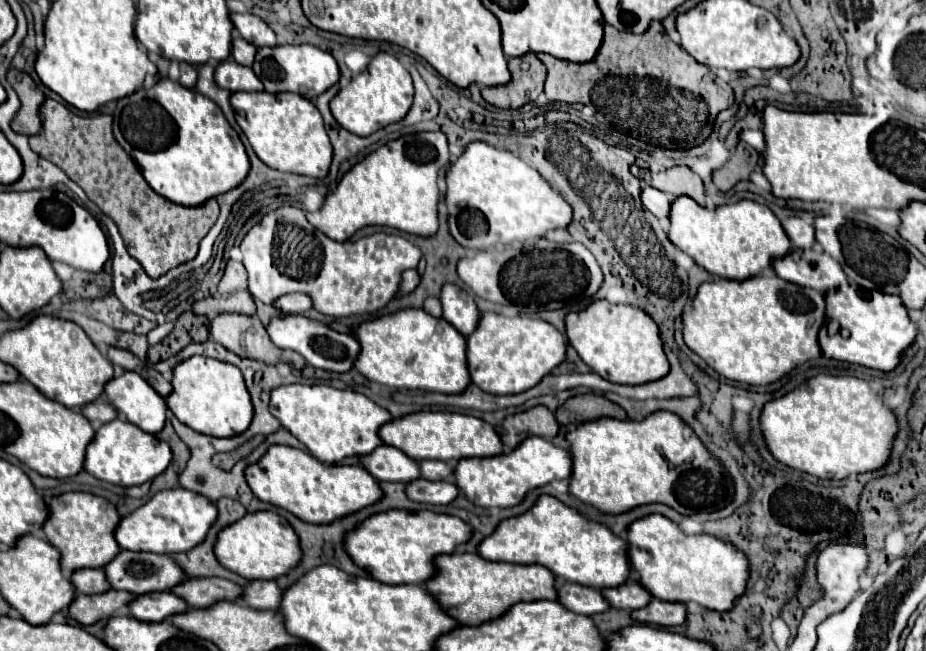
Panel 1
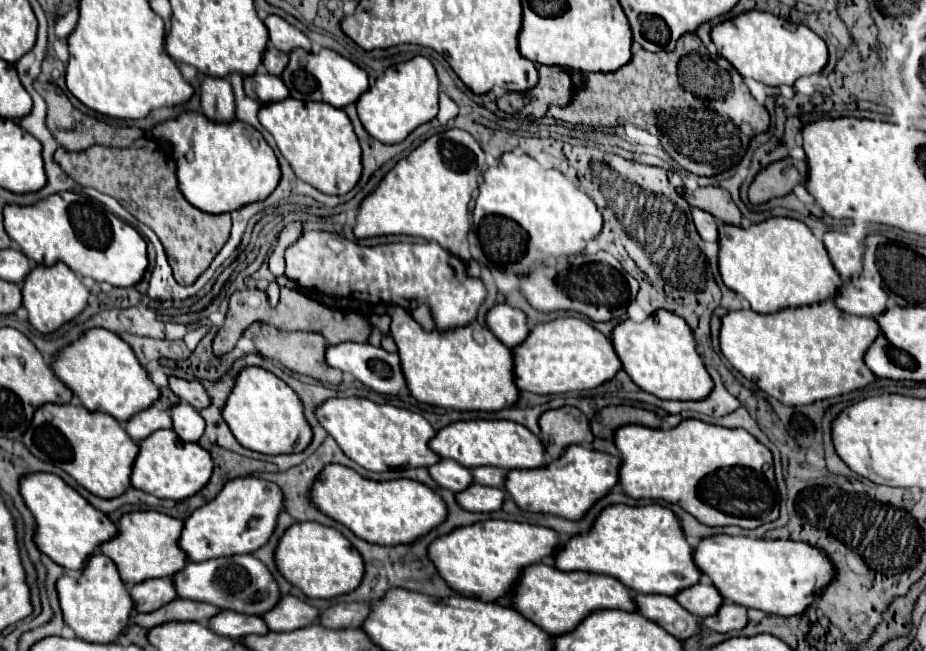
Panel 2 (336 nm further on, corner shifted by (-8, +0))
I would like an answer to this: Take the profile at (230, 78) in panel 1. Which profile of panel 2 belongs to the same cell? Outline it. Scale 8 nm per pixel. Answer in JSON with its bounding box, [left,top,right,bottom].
[245,71,289,105]

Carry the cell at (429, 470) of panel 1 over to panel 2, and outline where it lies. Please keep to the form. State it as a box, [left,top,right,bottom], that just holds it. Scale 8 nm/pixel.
[471,467,507,489]

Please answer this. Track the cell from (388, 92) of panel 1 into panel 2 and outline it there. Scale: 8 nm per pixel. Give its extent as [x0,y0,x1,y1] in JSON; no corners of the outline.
[357,57,439,143]

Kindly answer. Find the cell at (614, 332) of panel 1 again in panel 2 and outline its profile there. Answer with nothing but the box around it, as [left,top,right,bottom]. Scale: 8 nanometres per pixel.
[611,311,713,401]

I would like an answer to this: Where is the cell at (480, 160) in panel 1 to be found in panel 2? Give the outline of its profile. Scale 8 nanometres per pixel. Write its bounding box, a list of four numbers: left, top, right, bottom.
[473,153,603,275]

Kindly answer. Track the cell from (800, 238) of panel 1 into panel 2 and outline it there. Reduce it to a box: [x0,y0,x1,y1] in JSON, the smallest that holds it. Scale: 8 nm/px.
[823,231,863,279]

